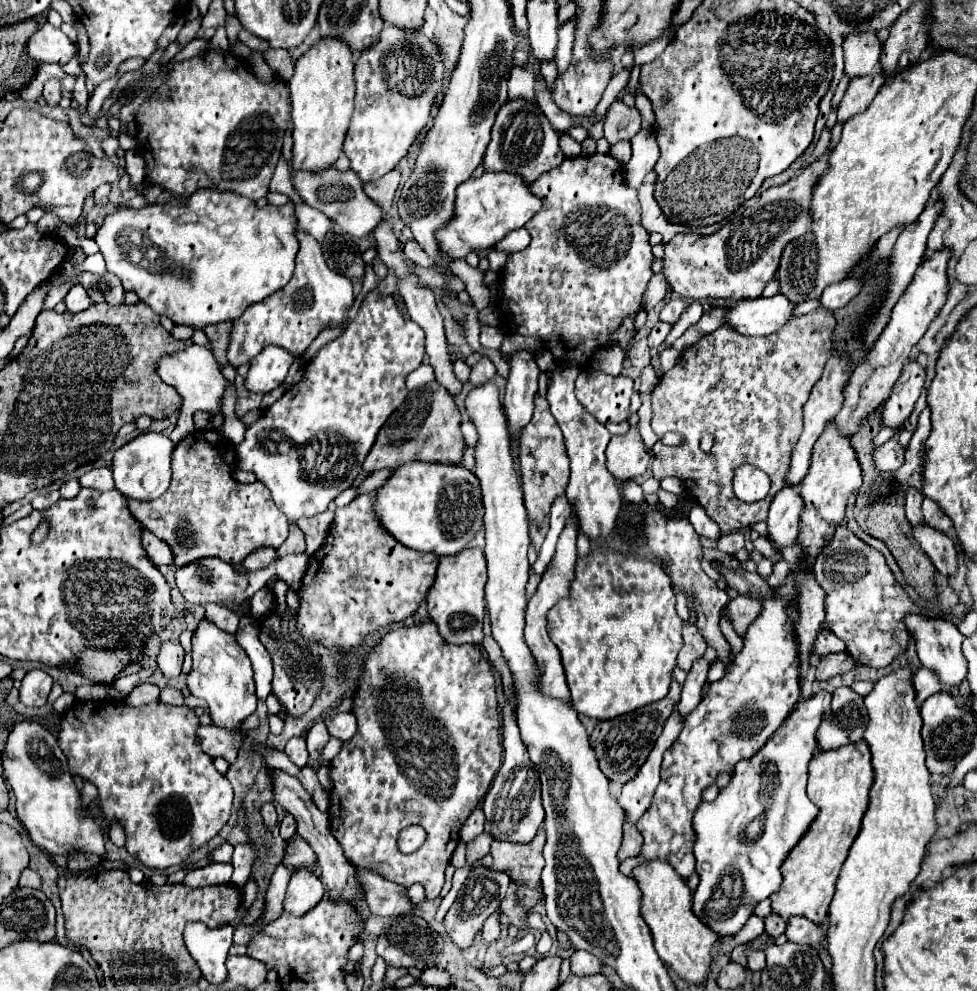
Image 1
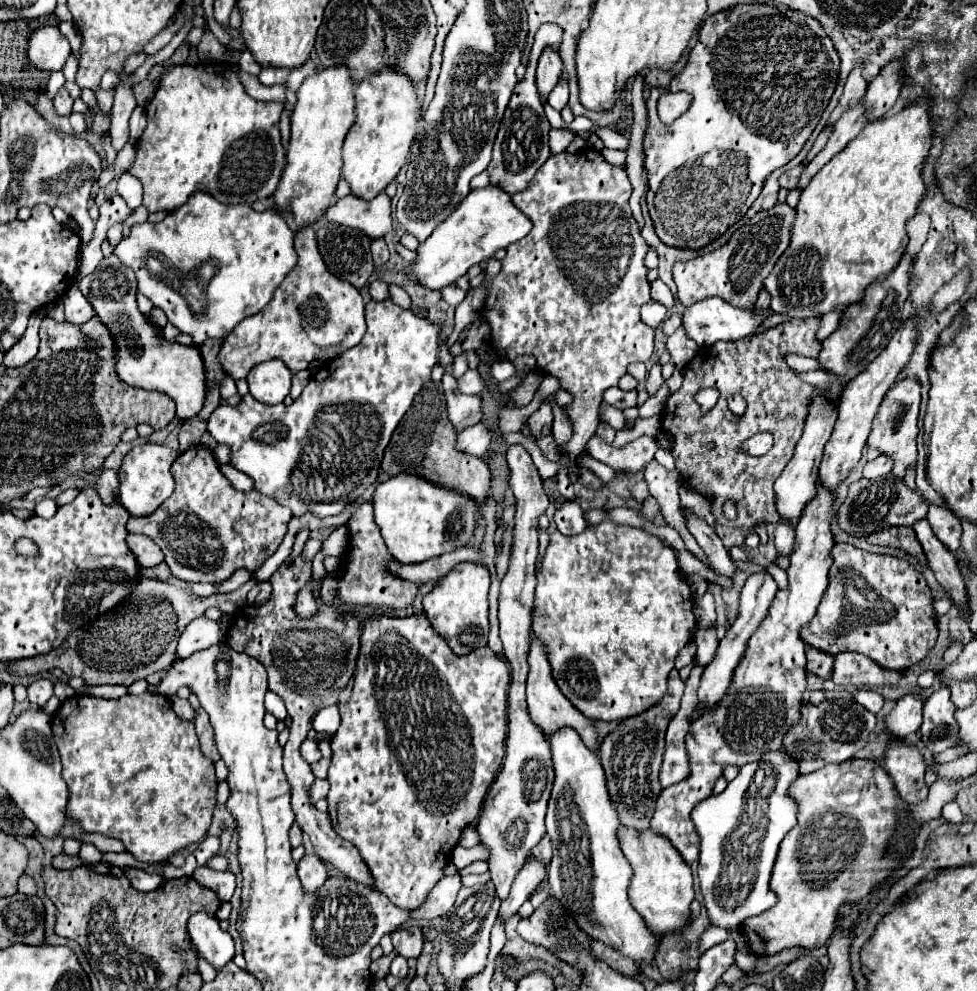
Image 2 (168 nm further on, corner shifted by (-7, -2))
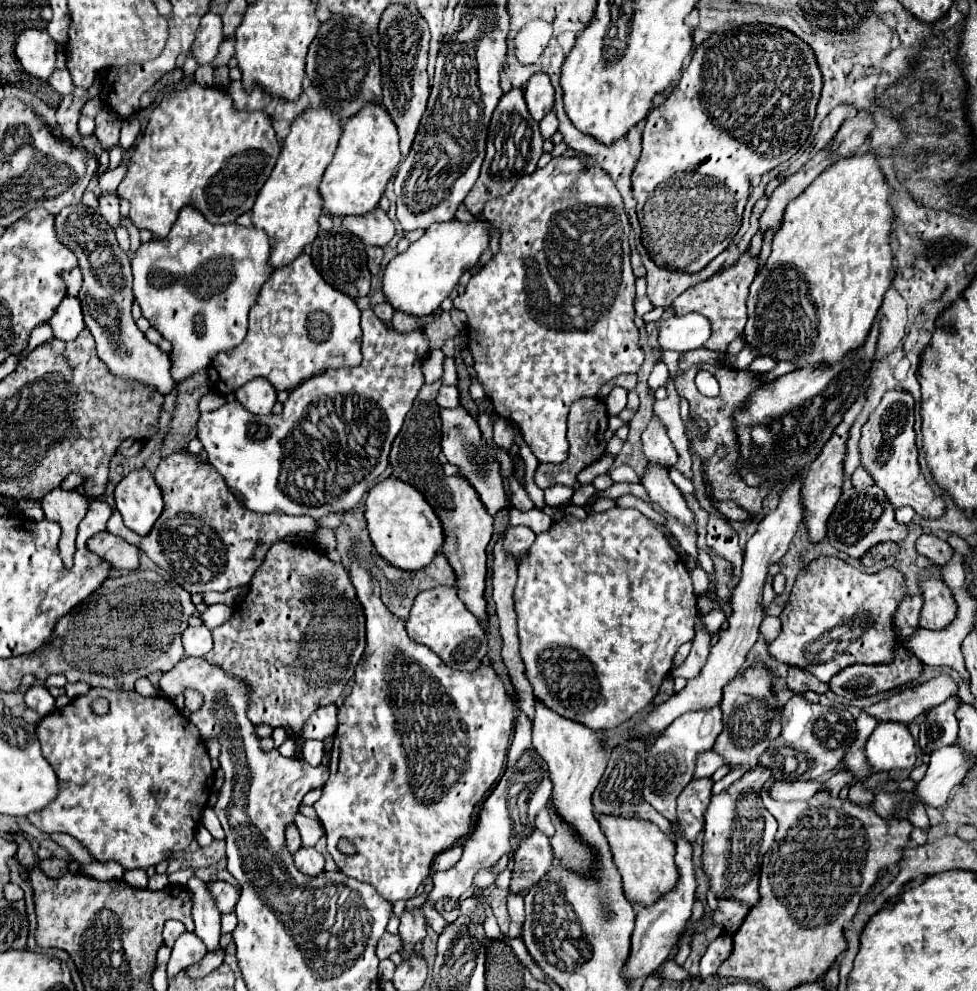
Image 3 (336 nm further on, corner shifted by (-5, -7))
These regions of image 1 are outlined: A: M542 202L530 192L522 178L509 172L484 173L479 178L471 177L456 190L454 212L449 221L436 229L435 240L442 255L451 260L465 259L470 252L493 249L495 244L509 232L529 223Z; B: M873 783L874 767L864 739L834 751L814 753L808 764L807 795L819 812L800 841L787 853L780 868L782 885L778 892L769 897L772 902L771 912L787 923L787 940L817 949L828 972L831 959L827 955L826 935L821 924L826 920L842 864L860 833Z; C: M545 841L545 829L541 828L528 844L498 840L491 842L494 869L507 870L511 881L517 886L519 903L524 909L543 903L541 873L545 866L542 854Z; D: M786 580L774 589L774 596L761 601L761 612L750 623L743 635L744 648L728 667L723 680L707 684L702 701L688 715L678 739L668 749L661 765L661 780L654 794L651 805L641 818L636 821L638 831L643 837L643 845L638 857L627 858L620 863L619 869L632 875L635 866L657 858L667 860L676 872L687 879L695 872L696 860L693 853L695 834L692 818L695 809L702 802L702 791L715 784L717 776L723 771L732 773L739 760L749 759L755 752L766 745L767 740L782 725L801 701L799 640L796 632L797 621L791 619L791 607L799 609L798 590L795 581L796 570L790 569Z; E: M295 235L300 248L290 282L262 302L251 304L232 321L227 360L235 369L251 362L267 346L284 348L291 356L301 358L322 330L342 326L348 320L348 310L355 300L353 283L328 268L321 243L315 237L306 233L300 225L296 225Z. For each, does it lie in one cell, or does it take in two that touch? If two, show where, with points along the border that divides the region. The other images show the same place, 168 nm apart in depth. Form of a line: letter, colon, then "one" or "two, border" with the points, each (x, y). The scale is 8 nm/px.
A: one
B: two, border (787, 923), (793, 917), (802, 917), (820, 925)
C: one
D: one
E: one

